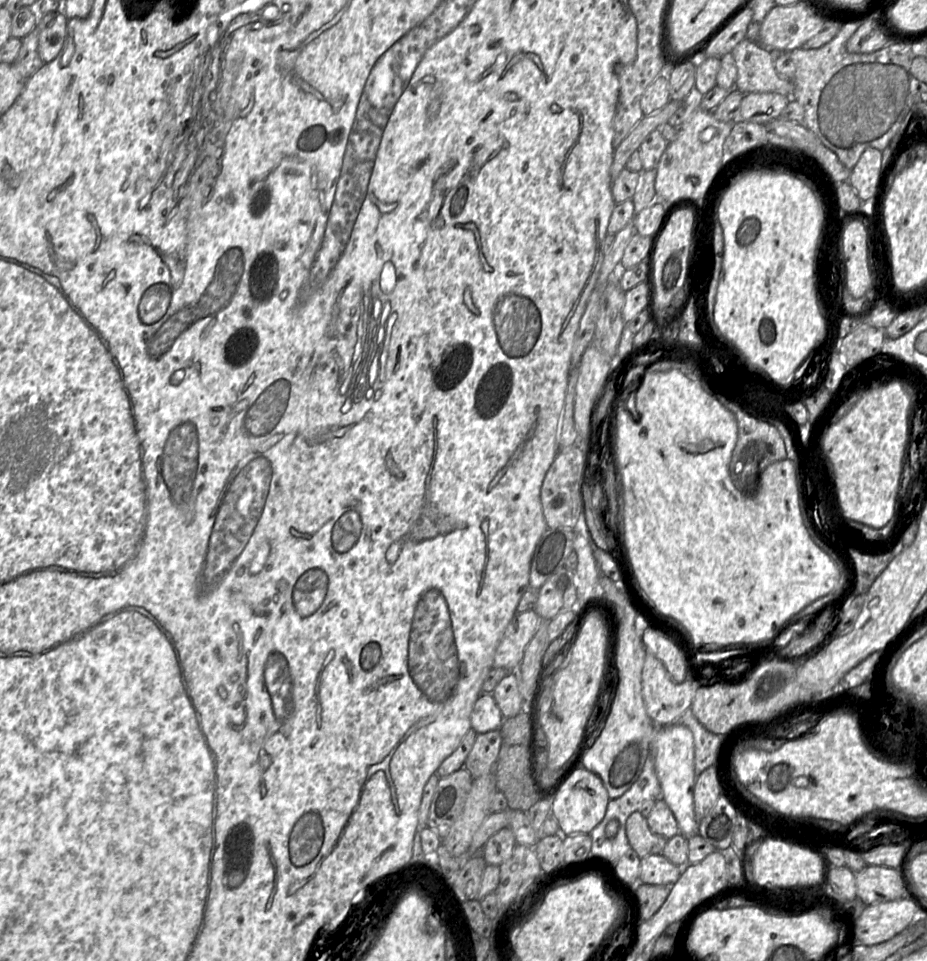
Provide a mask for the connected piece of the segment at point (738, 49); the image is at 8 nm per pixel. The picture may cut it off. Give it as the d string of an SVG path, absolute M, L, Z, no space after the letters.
M743 39L731 51L737 67L735 88L741 93L778 93L792 97L792 79L783 78L775 69L771 51L750 39Z

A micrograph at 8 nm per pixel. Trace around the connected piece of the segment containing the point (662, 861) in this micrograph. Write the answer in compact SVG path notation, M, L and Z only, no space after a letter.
M663 854L649 855L640 861L639 883L674 884L682 868L669 861Z

